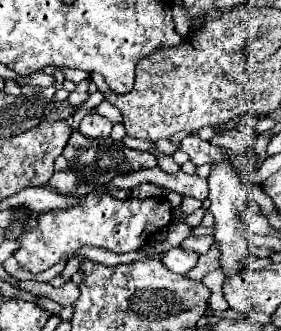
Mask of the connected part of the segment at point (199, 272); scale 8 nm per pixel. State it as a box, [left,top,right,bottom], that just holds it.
[186,248,220,280]

